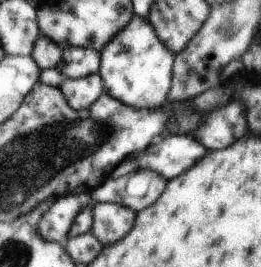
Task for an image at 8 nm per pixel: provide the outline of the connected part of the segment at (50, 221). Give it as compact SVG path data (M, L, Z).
M88 194L60 196L40 217L38 228L40 235L48 241L64 245L76 216L87 206L92 207L92 204L93 199Z

